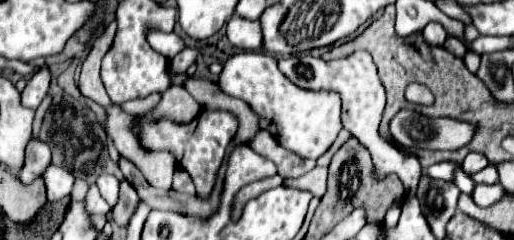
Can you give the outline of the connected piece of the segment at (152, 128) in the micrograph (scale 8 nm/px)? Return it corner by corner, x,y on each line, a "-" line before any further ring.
200,111
198,117
188,125
172,121
152,121
140,127
140,143
146,149
168,149
174,153
178,165
194,179
198,195
208,195
214,187
218,167
226,155
226,149
236,133
236,119
226,111

